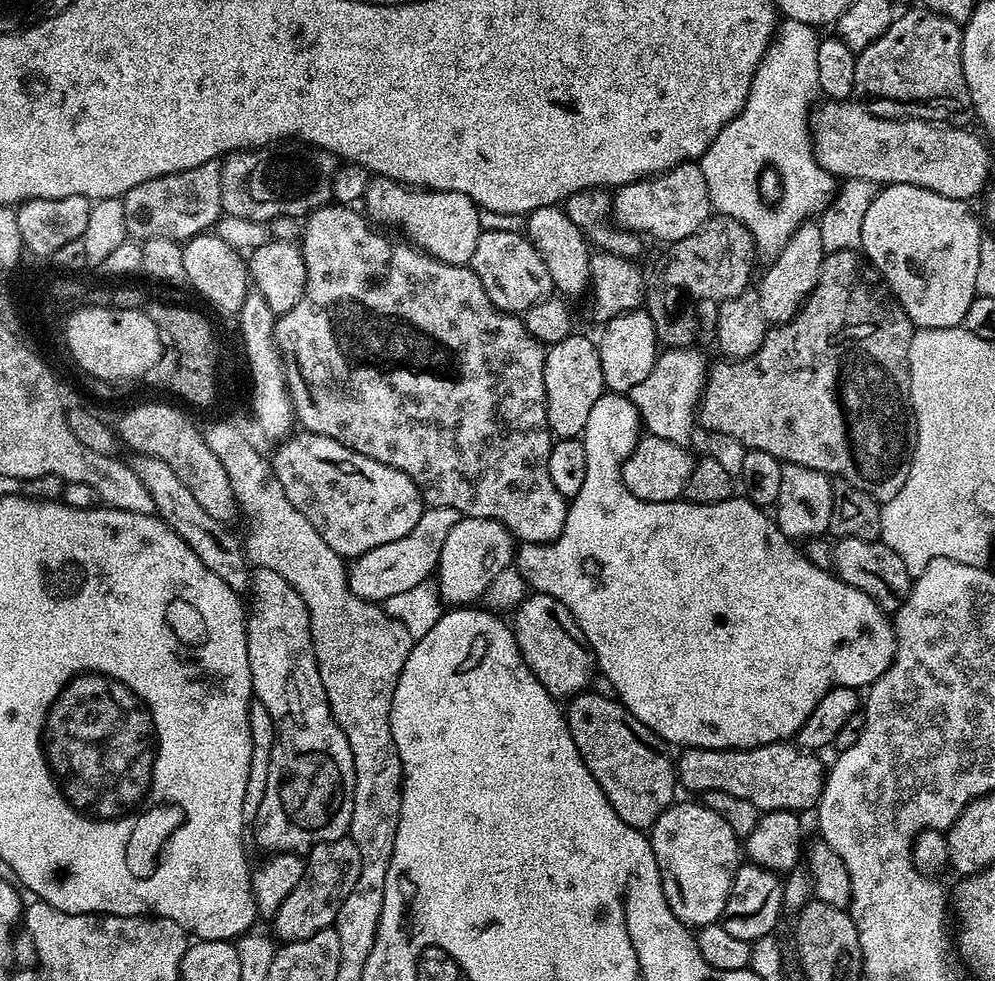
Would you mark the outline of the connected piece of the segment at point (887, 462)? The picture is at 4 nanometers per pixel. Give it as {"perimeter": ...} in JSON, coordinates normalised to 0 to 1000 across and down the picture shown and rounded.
{"perimeter":[[[854,254],[842,255],[840,258],[829,260],[822,287],[810,308],[802,316],[802,320],[794,328],[773,333],[766,353],[758,361],[748,367],[725,366],[725,371],[717,370],[712,377],[712,385],[708,389],[708,401],[704,404],[702,417],[702,432],[709,441],[721,440],[734,442],[734,446],[742,446],[751,458],[770,459],[770,463],[778,463],[788,473],[810,475],[814,479],[829,481],[834,487],[843,487],[862,495],[862,499],[870,499],[881,512],[898,508],[903,499],[911,491],[913,475],[917,471],[919,449],[915,441],[919,436],[917,422],[917,407],[913,405],[915,381],[913,380],[913,358],[915,345],[919,337],[916,324],[909,318],[909,313],[901,309],[895,293],[884,276],[863,256]]]}

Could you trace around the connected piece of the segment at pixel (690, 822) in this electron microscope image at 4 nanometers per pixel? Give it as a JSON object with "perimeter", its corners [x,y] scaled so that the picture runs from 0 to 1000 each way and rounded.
{"perimeter":[[[707,818],[683,819],[676,819],[675,823],[670,824],[655,839],[653,855],[663,888],[663,902],[669,911],[673,928],[685,941],[703,948],[710,942],[721,941],[727,935],[728,925],[734,915],[734,903],[738,899],[738,891],[746,880],[746,860],[734,838],[718,830],[718,826],[711,824]]]}

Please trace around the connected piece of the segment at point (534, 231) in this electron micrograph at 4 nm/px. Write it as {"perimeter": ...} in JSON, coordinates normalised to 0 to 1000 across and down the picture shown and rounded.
{"perimeter":[[[556,210],[542,212],[532,216],[529,221],[529,240],[531,246],[541,255],[541,263],[549,267],[549,275],[555,284],[555,293],[564,303],[583,302],[592,297],[595,284],[593,283],[593,267],[596,258],[584,232],[577,230],[568,218],[566,211]]]}

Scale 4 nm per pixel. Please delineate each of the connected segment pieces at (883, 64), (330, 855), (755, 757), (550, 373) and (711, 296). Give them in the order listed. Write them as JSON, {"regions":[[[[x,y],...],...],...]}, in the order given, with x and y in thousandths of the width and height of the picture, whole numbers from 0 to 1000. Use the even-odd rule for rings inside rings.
{"regions":[[[[922,6],[906,16],[904,13],[886,39],[874,43],[870,51],[860,54],[858,88],[863,105],[889,122],[935,122],[939,126],[951,126],[958,130],[976,127],[979,115],[971,75],[967,71],[968,38],[966,25],[934,8]]],[[[353,851],[339,856],[325,856],[311,864],[299,903],[287,911],[283,924],[279,924],[276,934],[272,935],[272,953],[282,963],[294,962],[335,945],[340,928],[344,928],[344,919],[348,919],[352,907],[356,907],[356,899],[360,899],[360,891],[364,891],[364,871],[360,871],[360,862]]],[[[785,756],[783,758],[771,758],[770,760],[762,760],[761,762],[689,762],[678,772],[679,794],[682,802],[687,803],[691,807],[701,807],[707,809],[714,805],[730,805],[730,809],[738,809],[738,813],[750,813],[750,818],[758,818],[758,822],[763,824],[765,829],[777,828],[778,826],[790,826],[801,830],[808,830],[811,824],[819,825],[824,818],[824,810],[828,808],[828,793],[830,790],[830,779],[823,774],[823,770],[810,767],[806,762],[800,761],[796,756]]],[[[574,340],[567,348],[554,352],[547,361],[547,397],[551,411],[551,434],[555,437],[556,445],[582,445],[589,434],[589,426],[593,426],[593,418],[597,415],[597,410],[601,410],[601,406],[609,399],[600,348],[595,345],[590,347],[589,344],[581,343],[581,340]]],[[[720,218],[697,239],[676,246],[670,253],[671,257],[650,282],[647,314],[656,325],[666,352],[693,353],[699,349],[703,338],[719,333],[726,308],[753,295],[756,271],[760,268],[759,249],[744,224]],[[683,299],[693,302],[698,315],[691,314],[678,323],[671,308],[679,307]]]]}

